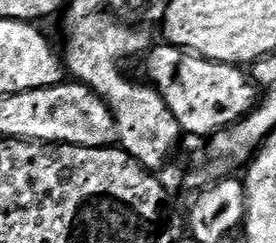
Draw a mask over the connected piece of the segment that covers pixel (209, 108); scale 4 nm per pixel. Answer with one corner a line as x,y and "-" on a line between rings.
171,45
153,46
147,52
147,82
170,105
181,132
211,137
244,118
258,102
258,88
239,66
215,63

